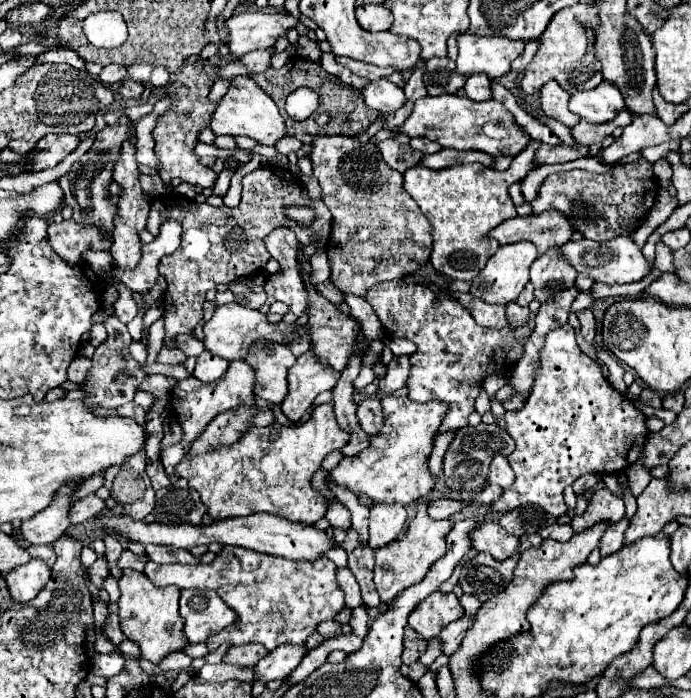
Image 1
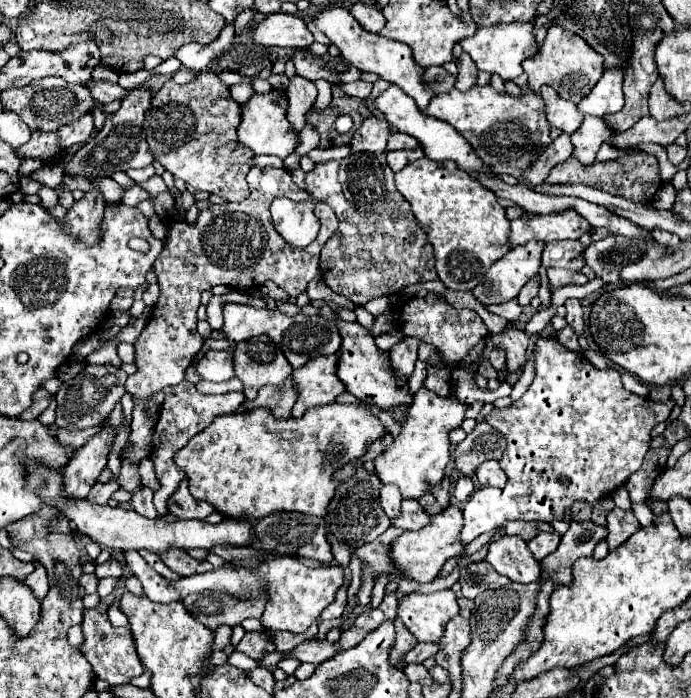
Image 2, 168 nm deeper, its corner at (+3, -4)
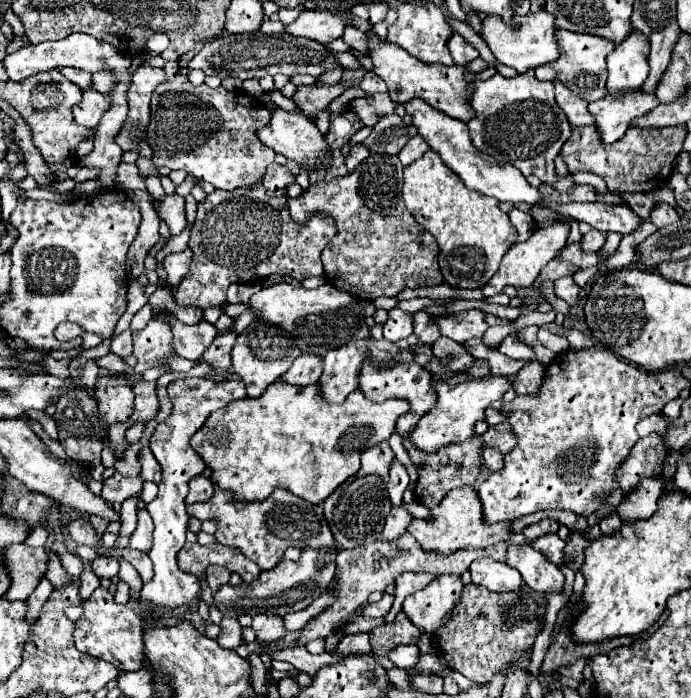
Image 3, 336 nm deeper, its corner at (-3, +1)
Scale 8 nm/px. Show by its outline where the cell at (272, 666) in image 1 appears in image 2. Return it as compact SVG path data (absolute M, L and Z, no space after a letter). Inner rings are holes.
M303 640L299 646L289 650L289 658L313 664L321 664L335 654L337 654L337 644L329 644L327 640Z

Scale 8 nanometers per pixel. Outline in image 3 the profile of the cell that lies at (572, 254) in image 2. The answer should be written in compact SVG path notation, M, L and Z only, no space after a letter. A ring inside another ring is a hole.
M591 229L589 233L585 233L585 235L583 235L581 245L585 247L585 251L589 251L589 253L597 253L597 251L603 247L605 239L607 239L607 233L601 233L601 231Z

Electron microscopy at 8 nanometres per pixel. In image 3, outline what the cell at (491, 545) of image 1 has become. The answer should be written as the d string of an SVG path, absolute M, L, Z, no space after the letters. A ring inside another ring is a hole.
M531 545L509 547L507 565L517 569L523 581L539 593L563 593L565 577L557 565L549 563L545 555L535 551Z

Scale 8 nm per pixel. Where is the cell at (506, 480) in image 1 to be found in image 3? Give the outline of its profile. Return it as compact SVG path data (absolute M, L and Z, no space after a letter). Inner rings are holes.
M483 447L483 461L489 471L499 471L503 463L503 455L493 447Z

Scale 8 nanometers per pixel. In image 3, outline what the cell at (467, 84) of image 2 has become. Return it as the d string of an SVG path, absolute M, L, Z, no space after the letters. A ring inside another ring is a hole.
M453 31L453 35L449 37L447 47L449 47L455 63L459 63L459 65L465 65L467 61L473 61L479 57L479 51L471 43L467 43L457 31Z

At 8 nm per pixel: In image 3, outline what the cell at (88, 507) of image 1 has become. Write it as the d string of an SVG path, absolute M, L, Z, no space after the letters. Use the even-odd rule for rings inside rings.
M115 473L111 479L105 481L103 485L103 499L107 501L117 501L117 503L123 503L131 497L135 497L137 493L143 491L143 479L137 475L137 477L123 477L119 473Z

